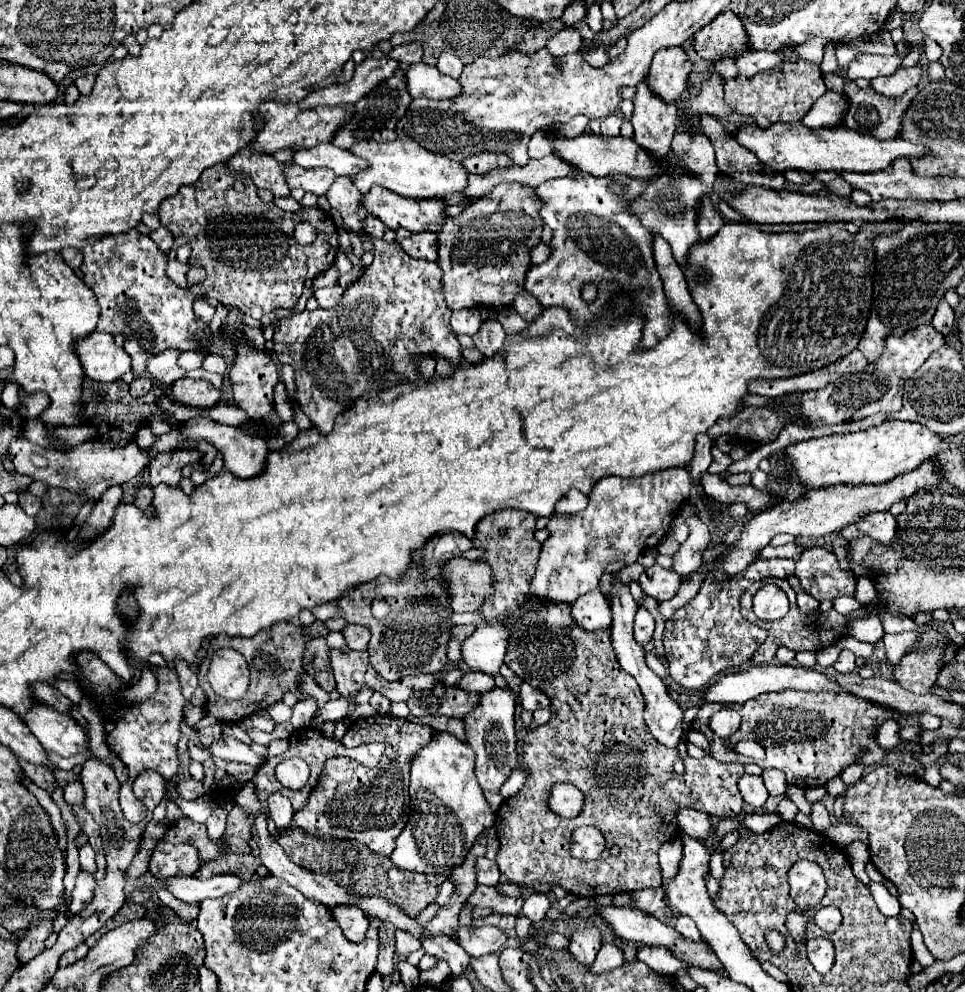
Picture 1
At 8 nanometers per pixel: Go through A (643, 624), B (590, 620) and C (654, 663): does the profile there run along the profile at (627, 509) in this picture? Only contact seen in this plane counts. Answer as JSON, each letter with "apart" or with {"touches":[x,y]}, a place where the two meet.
{"A":"apart","B":{"touches":[582,595]},"C":"apart"}

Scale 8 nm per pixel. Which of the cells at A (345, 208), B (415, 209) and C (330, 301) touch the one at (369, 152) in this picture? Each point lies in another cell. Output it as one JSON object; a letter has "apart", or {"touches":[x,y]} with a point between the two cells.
{"A":{"touches":[355,185]},"B":{"touches":[403,195]},"C":"apart"}

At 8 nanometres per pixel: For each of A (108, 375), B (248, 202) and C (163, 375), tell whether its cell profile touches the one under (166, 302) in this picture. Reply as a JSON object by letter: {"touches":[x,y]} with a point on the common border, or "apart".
{"A":{"touches":[129,354]},"B":{"touches":[174,281]},"C":{"touches":[157,353]}}

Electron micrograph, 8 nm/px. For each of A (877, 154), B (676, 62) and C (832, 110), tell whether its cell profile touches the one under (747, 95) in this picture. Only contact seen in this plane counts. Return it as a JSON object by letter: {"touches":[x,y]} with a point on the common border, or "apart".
{"A":{"touches":[776,122]},"B":"apart","C":{"touches":[812,104]}}

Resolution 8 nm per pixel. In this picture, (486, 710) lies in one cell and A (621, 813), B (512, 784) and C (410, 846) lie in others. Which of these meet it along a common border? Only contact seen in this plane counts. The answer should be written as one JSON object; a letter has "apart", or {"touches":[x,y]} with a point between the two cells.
{"A":{"touches":[520,755]},"B":{"touches":[507,779]},"C":{"touches":[474,765]}}

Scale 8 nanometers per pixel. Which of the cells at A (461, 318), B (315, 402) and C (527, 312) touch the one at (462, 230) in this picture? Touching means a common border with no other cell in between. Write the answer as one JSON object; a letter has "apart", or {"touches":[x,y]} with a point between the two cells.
{"A":{"touches":[464,307]},"B":{"touches":[443,287]},"C":{"touches":[515,295]}}

